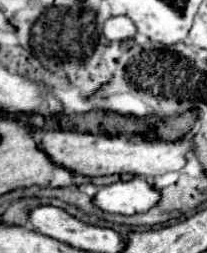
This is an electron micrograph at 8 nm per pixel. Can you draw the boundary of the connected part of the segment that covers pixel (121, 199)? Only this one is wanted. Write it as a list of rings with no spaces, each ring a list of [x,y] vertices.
[[[132,178],[128,182],[116,182],[102,186],[92,198],[94,206],[110,214],[140,214],[148,212],[158,204],[160,192],[154,190],[146,180]]]

